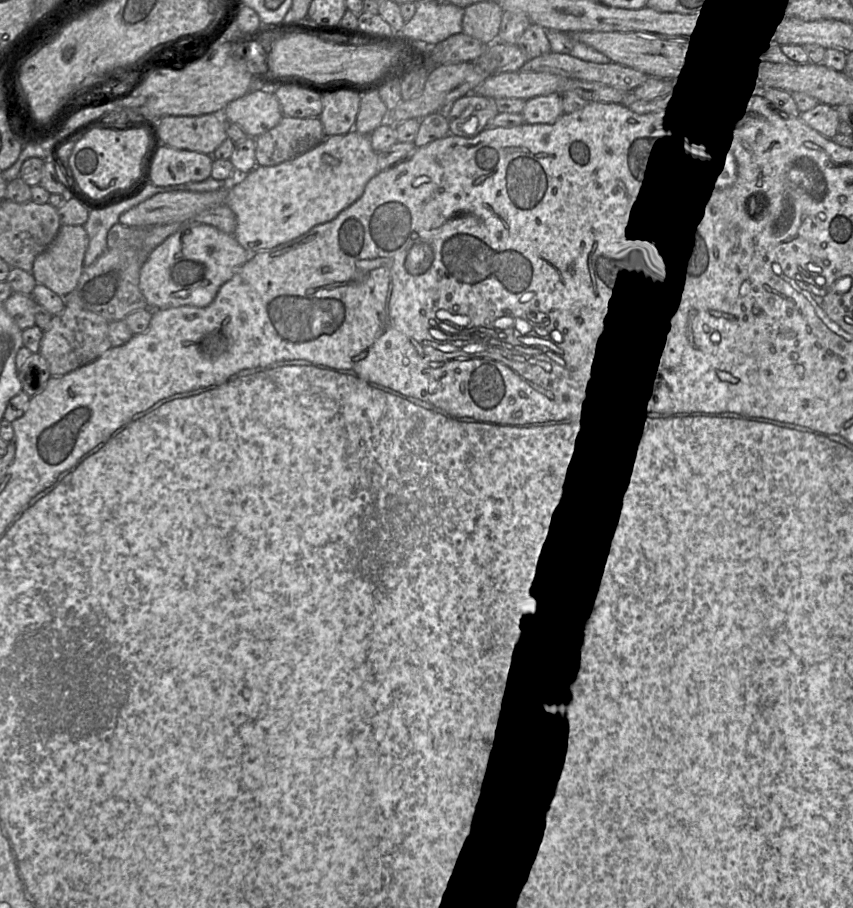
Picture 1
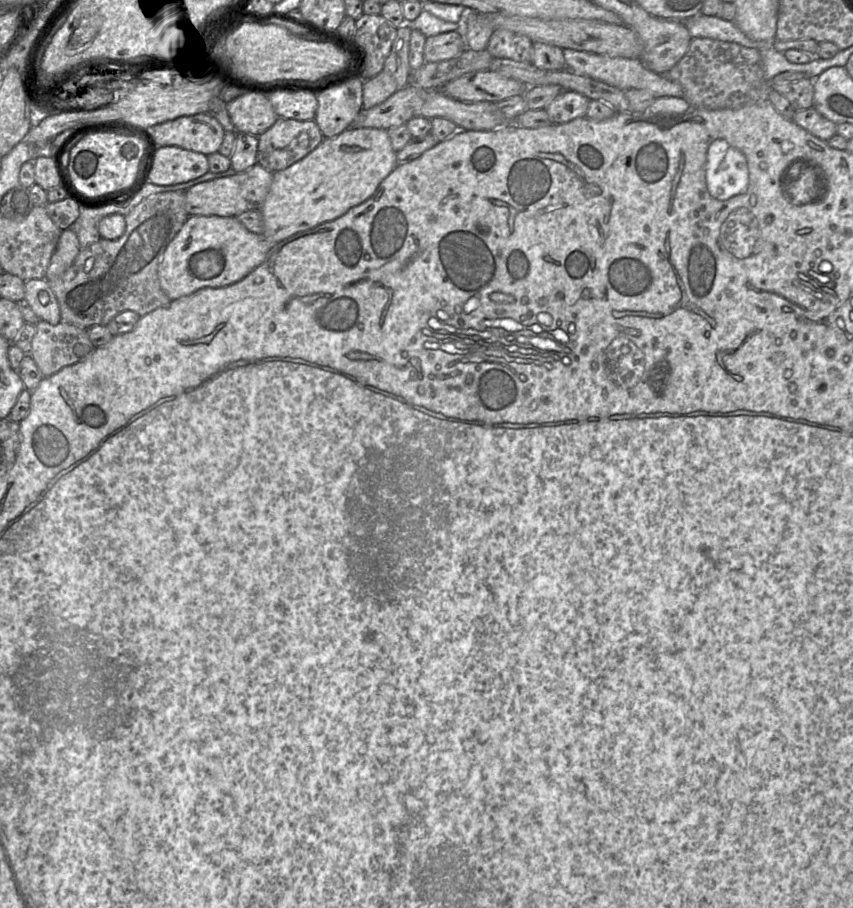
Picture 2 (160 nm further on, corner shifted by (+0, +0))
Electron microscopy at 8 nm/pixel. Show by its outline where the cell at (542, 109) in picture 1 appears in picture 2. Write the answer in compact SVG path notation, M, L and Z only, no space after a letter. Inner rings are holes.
M562 91L548 106L546 110L551 122L554 124L567 123L576 118L586 117L590 99L575 91Z

